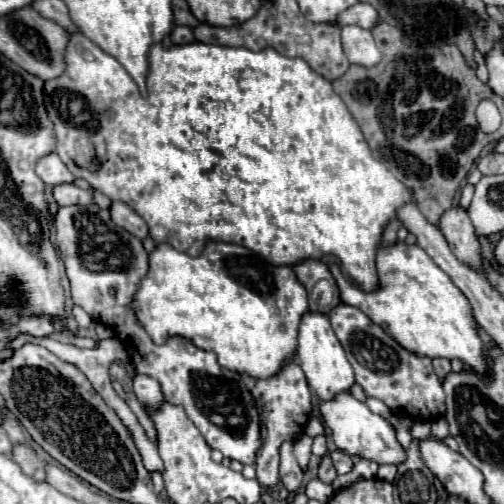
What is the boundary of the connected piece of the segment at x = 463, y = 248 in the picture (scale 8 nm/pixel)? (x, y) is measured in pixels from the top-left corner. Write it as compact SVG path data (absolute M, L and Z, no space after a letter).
M450 208L442 214L438 228L444 234L444 238L448 240L454 256L460 262L466 262L470 268L478 270L480 260L482 260L480 242L474 234L474 226L472 226L468 214L460 208Z

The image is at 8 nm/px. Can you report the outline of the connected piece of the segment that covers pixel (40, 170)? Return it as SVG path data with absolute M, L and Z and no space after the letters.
M48 152L36 162L36 174L46 186L56 186L56 184L74 180L74 176L68 172L68 168L62 164L56 152Z

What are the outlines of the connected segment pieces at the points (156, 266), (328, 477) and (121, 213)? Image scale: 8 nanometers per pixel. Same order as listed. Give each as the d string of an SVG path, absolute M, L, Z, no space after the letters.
M206 242L204 250L200 252L200 256L188 256L184 252L176 252L170 244L158 244L150 254L148 254L148 272L146 276L140 280L134 296L132 296L132 302L128 304L128 308L136 314L138 318L138 324L150 334L150 338L156 342L156 344L164 344L168 338L172 336L182 336L186 340L190 340L196 348L200 350L208 350L208 352L214 352L218 356L218 364L220 366L226 366L228 370L234 370L234 372L246 372L250 374L252 378L270 378L274 376L286 362L290 362L294 358L294 352L296 352L296 334L298 334L298 324L300 324L300 318L304 312L308 312L308 300L306 300L306 290L304 286L296 280L294 272L290 266L274 266L270 262L266 262L264 258L256 256L252 250L240 246L240 244L228 244L228 242Z
M324 454L324 456L322 456L322 462L320 462L320 468L318 468L318 478L320 478L322 482L326 482L326 484L332 484L336 476L338 476L338 474L336 474L336 470L334 470L334 466L332 466L330 456Z
M112 202L110 204L110 218L116 226L122 226L124 230L128 230L130 234L134 234L136 238L146 238L148 230L146 230L146 222L124 202Z

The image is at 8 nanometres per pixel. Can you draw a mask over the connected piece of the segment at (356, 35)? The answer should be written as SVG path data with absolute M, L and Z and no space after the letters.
M342 26L342 48L352 64L374 66L380 62L380 50L370 30L360 26Z

